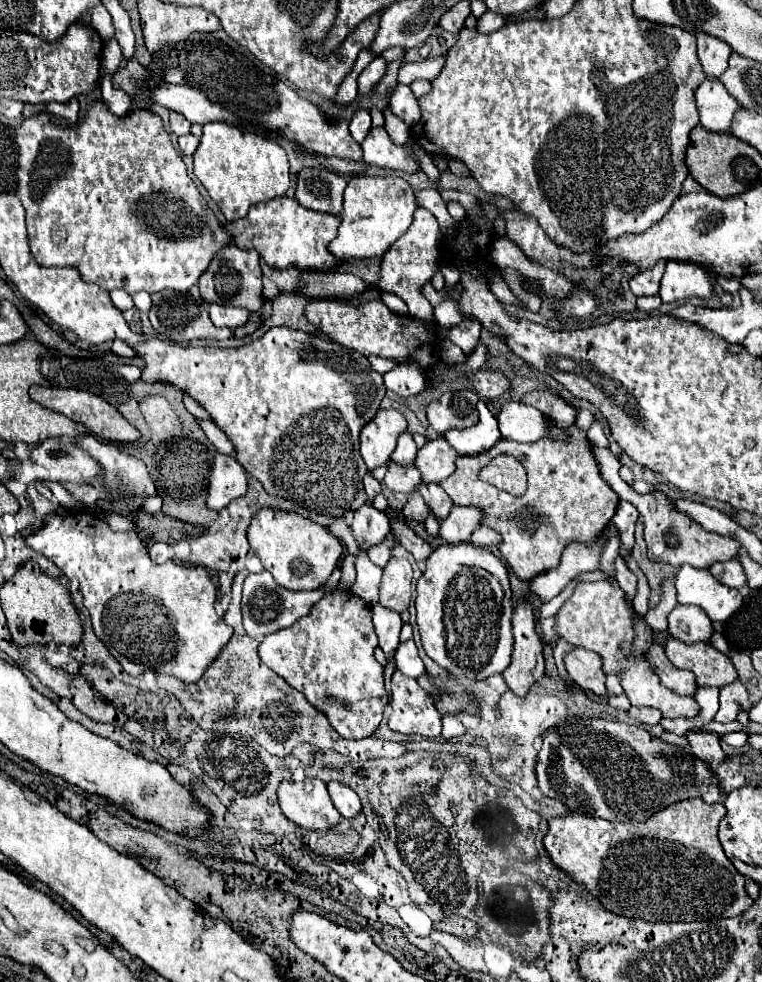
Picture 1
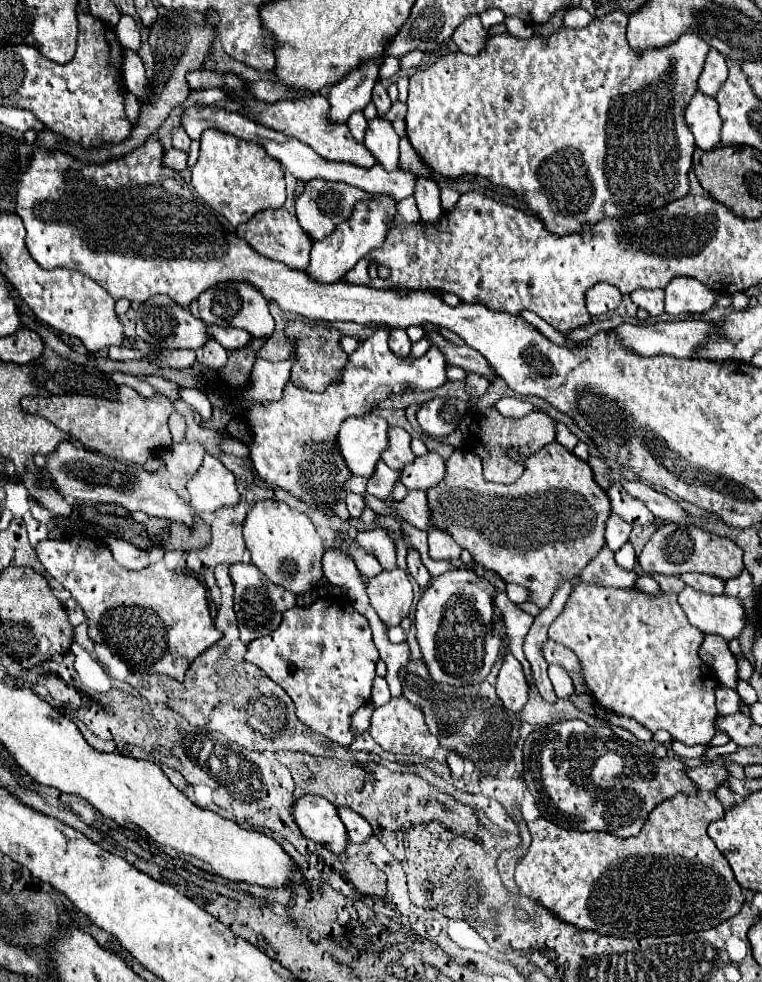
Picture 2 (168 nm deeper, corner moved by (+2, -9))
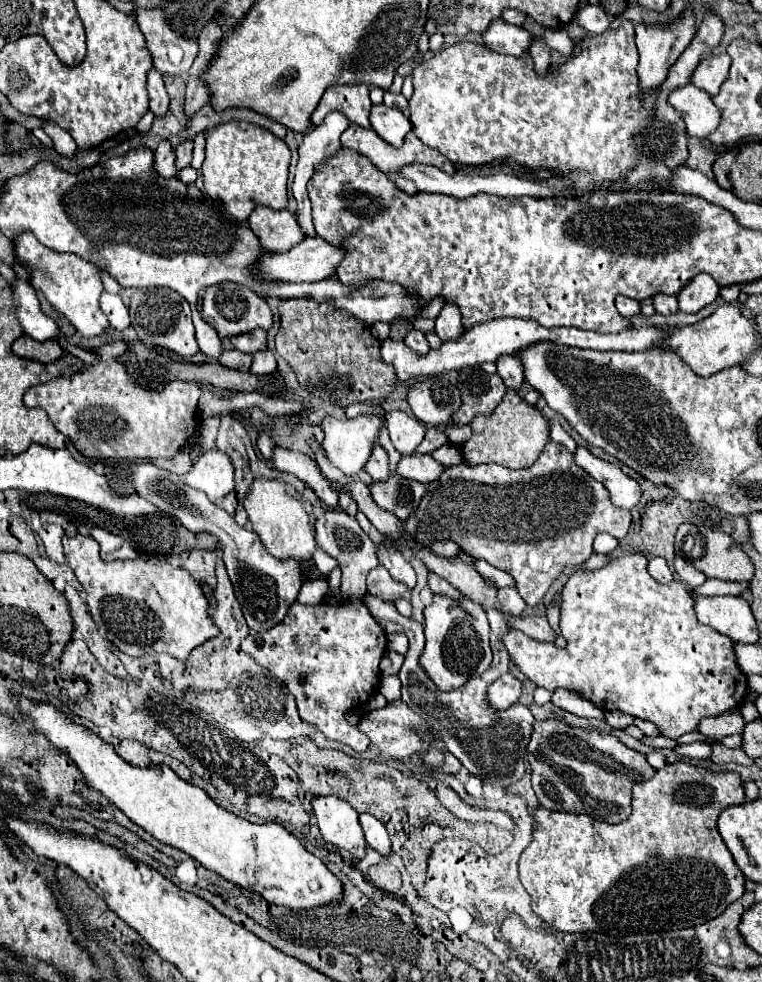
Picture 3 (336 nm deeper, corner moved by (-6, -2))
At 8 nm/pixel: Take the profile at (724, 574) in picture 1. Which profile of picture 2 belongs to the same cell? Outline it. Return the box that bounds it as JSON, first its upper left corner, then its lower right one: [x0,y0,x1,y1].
[680,574,726,594]

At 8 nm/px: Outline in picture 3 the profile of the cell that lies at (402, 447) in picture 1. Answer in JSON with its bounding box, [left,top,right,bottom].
[386,411,426,455]

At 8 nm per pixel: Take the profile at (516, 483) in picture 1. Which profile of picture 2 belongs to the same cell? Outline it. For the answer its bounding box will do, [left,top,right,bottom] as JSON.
[472,408,556,484]

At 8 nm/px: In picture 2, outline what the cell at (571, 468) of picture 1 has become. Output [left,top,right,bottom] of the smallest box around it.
[428,444,610,608]

